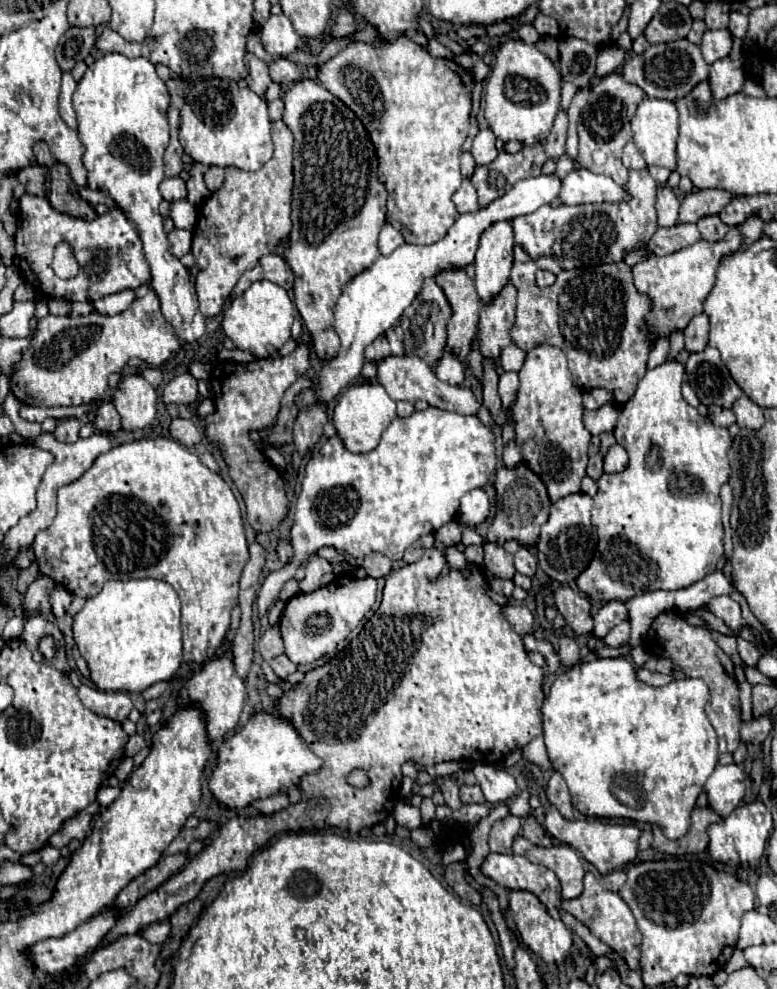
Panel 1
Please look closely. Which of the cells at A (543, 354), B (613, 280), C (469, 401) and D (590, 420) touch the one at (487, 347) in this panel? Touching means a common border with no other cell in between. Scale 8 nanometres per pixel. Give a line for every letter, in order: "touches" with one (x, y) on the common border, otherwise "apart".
A: apart
B: touches (514, 309)
C: apart
D: apart

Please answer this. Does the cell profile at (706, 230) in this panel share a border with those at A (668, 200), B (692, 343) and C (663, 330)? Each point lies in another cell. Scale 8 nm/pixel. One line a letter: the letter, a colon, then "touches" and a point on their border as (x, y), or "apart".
A: apart
B: apart
C: touches (712, 241)

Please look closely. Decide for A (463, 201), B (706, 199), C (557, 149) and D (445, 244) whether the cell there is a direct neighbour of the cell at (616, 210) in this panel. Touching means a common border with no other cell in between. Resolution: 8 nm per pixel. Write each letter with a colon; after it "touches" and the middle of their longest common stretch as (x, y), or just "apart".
A: apart
B: apart
C: apart
D: touches (531, 212)

